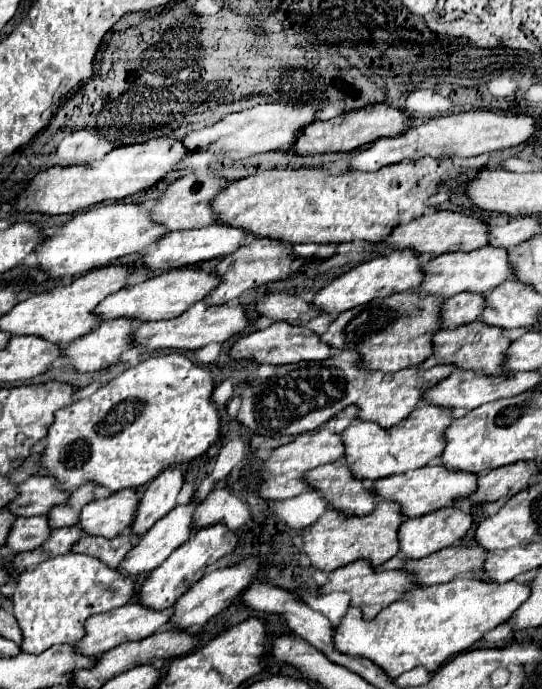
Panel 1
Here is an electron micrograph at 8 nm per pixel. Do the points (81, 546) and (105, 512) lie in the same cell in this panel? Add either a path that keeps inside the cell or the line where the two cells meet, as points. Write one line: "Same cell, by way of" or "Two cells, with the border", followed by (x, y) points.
Two cells, with the border (86, 534), (106, 537), (107, 539), (114, 539), (115, 537), (124, 534), (130, 534), (130, 532), (132, 532)

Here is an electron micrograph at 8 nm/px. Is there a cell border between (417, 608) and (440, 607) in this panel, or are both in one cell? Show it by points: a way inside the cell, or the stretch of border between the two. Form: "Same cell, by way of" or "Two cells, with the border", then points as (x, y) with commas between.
Same cell, by way of (430, 608)

